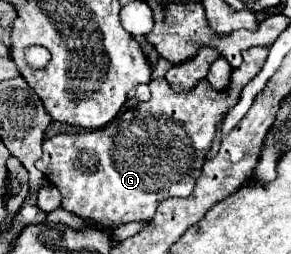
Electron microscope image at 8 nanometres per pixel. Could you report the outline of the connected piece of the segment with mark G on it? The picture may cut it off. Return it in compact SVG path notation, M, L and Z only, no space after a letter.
M252 48L242 52L242 64L233 69L231 75L231 95L216 92L208 80L200 80L192 90L176 92L166 78L156 78L150 82L152 98L140 102L134 110L124 110L108 126L94 132L74 132L58 134L52 140L44 140L42 158L36 160L36 168L62 192L62 208L74 212L82 218L90 218L102 226L118 226L134 220L150 220L156 214L156 208L166 198L190 196L194 184L200 176L206 152L210 150L212 138L216 134L216 124L222 114L226 114L238 102L244 86L260 72L268 56L266 48Z

